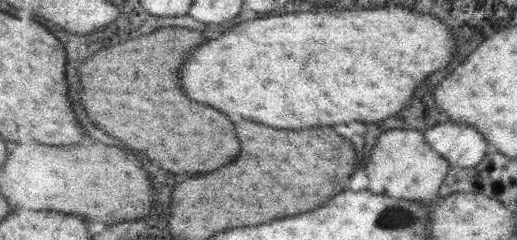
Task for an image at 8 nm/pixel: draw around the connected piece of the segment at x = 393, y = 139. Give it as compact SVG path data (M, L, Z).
M392 129L380 135L378 145L370 157L366 173L370 177L370 191L380 195L388 195L394 199L409 199L416 202L424 201L424 205L432 205L441 197L441 187L446 175L449 174L451 163L436 153L420 131L414 129Z

